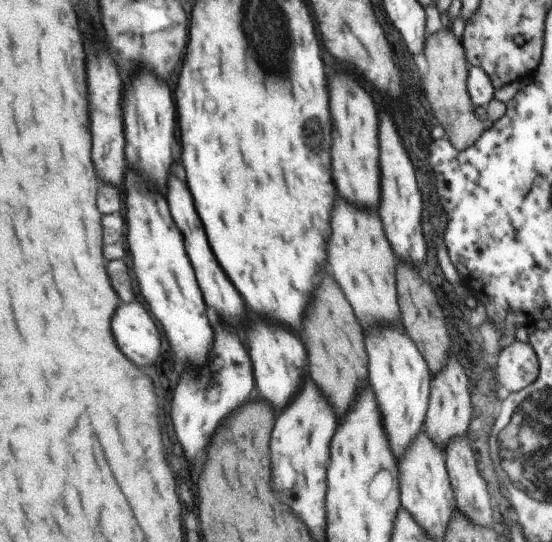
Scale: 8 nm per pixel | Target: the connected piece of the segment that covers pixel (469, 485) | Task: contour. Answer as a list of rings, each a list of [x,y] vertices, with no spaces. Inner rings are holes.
[[[455,438],[445,446],[445,464],[453,486],[457,510],[477,526],[491,526],[491,506],[467,438]]]

